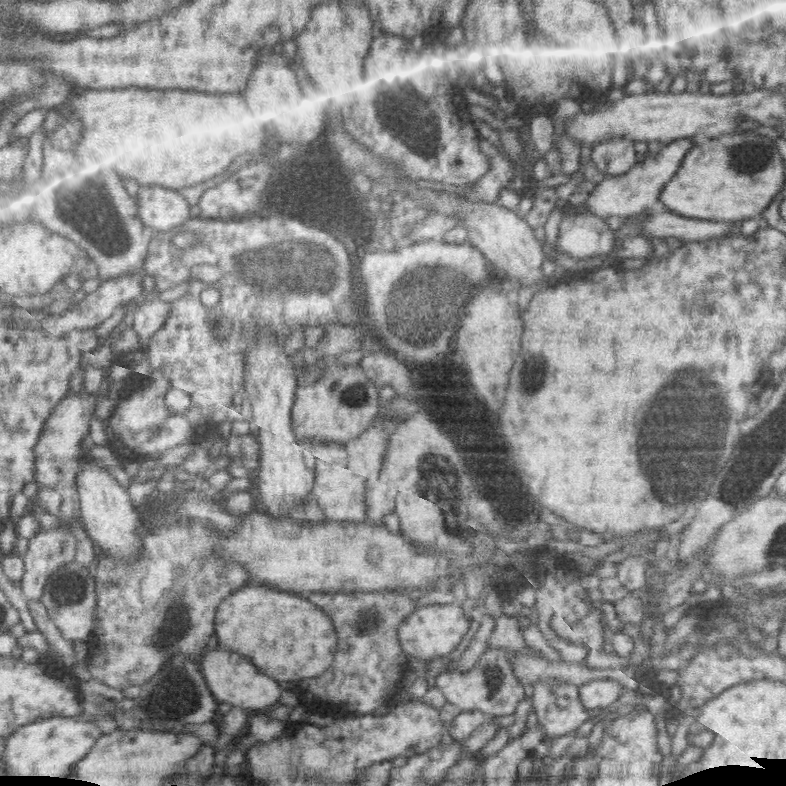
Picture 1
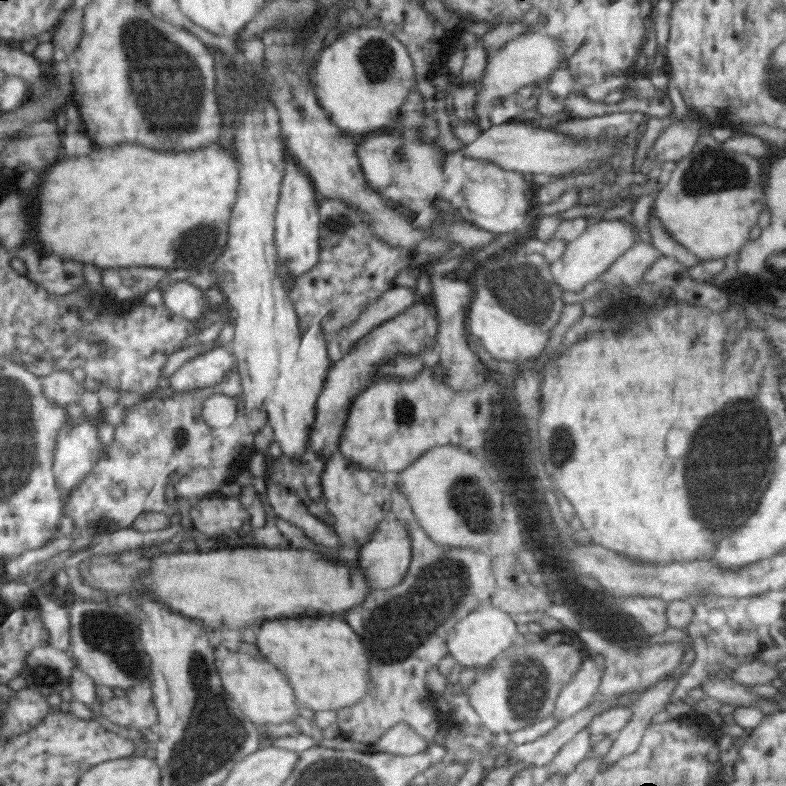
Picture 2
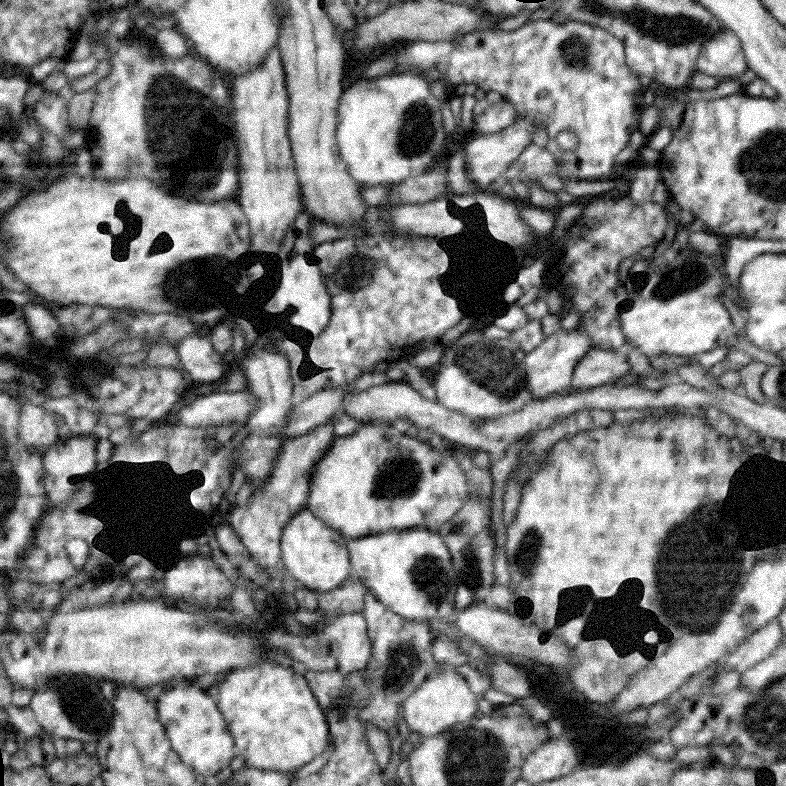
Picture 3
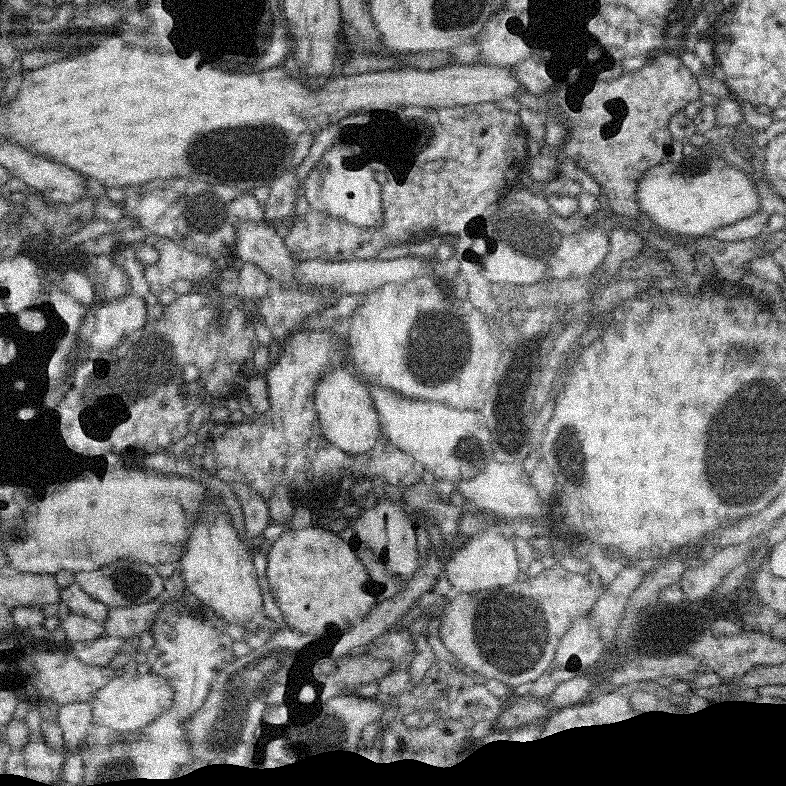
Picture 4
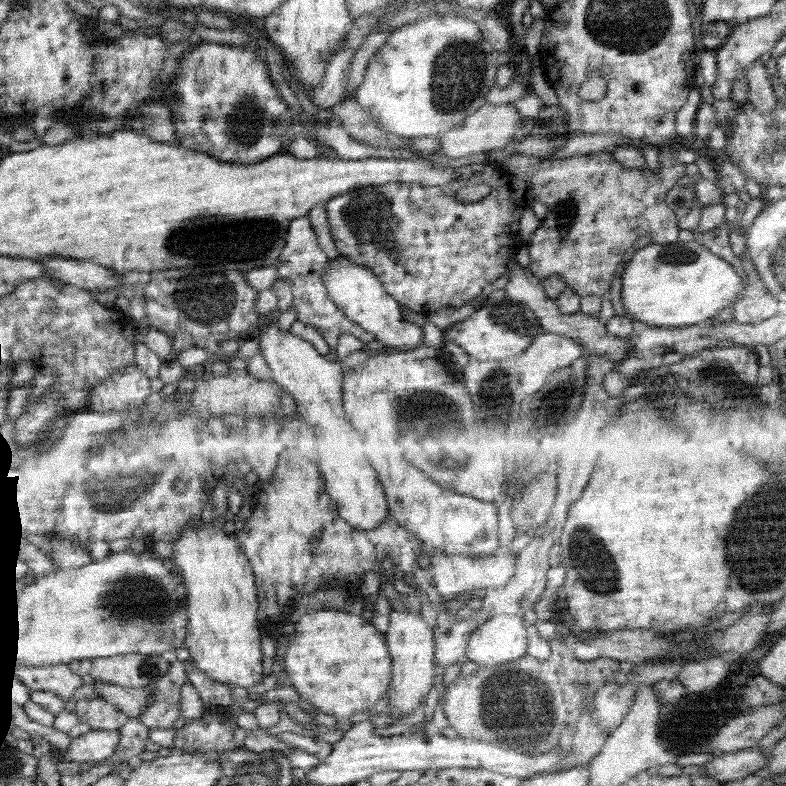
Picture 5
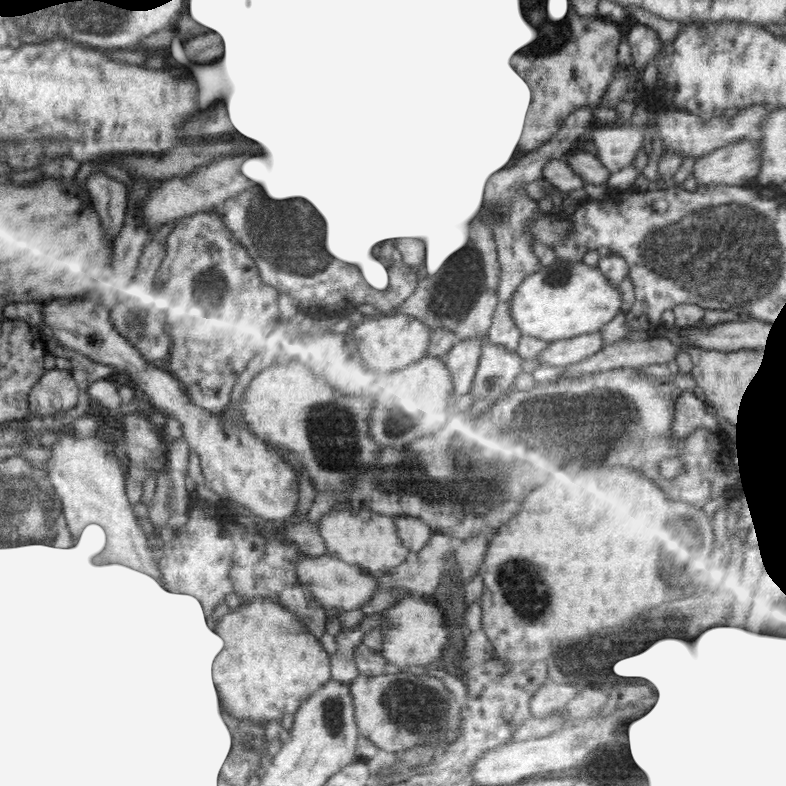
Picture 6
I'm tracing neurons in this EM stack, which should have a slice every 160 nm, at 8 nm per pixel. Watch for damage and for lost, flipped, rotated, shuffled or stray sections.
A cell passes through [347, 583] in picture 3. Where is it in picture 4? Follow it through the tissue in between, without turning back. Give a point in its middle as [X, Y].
[285, 446]

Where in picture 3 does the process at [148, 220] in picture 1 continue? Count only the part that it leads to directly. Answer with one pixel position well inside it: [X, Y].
[205, 365]

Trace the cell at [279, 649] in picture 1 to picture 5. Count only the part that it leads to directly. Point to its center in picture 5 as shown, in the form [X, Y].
[338, 661]

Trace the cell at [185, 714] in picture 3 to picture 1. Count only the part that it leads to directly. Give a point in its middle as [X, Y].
[233, 680]

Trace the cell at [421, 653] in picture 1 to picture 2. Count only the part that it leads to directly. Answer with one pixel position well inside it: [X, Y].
[476, 639]

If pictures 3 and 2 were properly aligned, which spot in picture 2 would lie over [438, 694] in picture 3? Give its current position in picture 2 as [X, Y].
[481, 612]

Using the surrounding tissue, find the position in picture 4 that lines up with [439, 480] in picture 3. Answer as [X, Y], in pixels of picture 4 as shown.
[480, 354]

